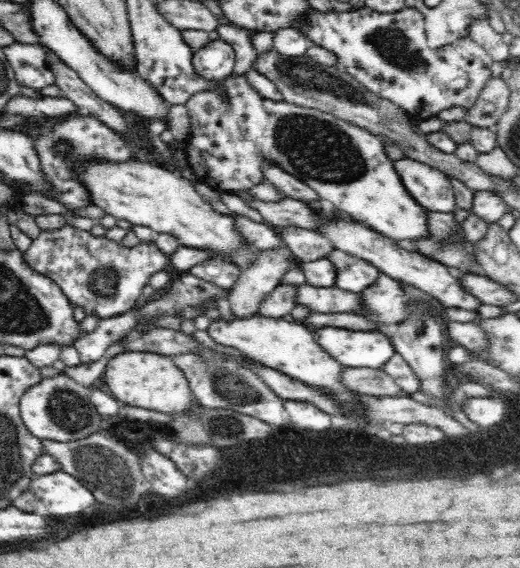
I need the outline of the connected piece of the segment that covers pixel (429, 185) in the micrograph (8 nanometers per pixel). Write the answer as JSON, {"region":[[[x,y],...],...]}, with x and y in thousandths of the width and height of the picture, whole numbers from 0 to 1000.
{"region":[[[796,280],[760,285],[771,315],[790,343],[825,373],[867,375],[879,357],[858,306]]]}

